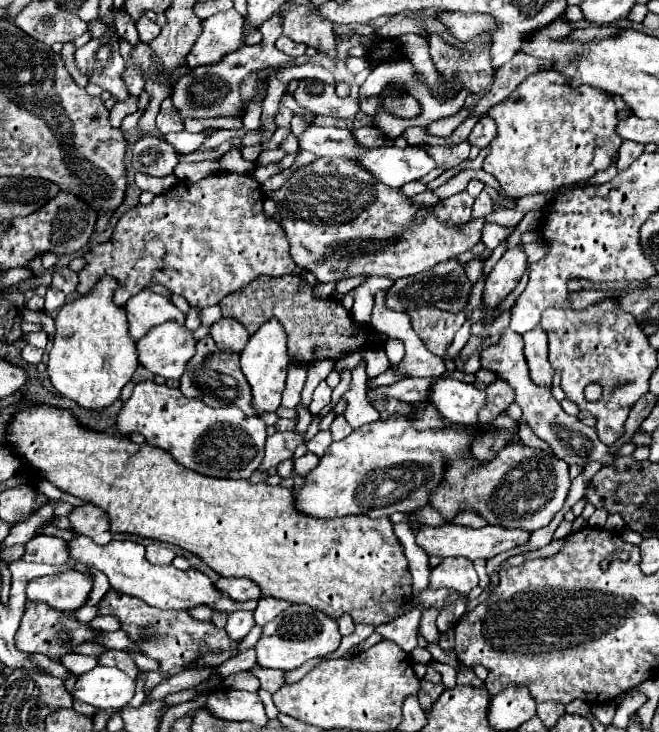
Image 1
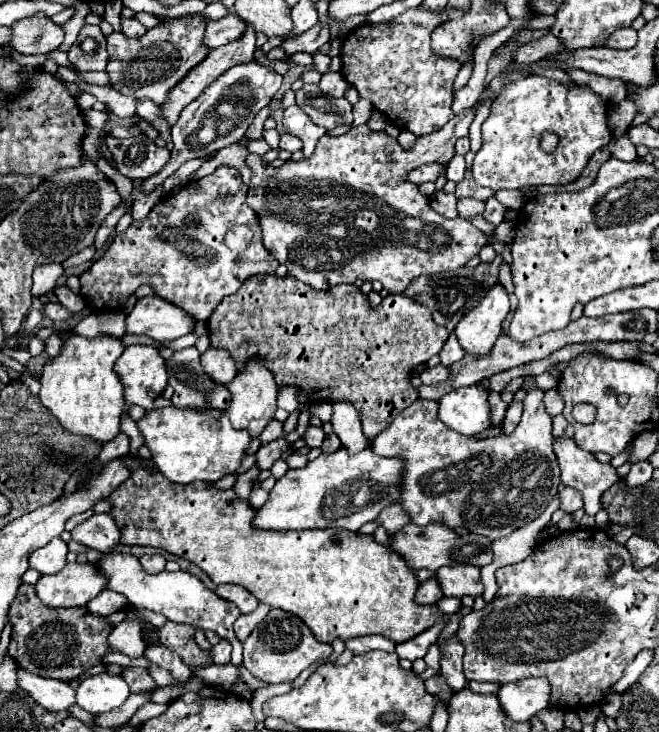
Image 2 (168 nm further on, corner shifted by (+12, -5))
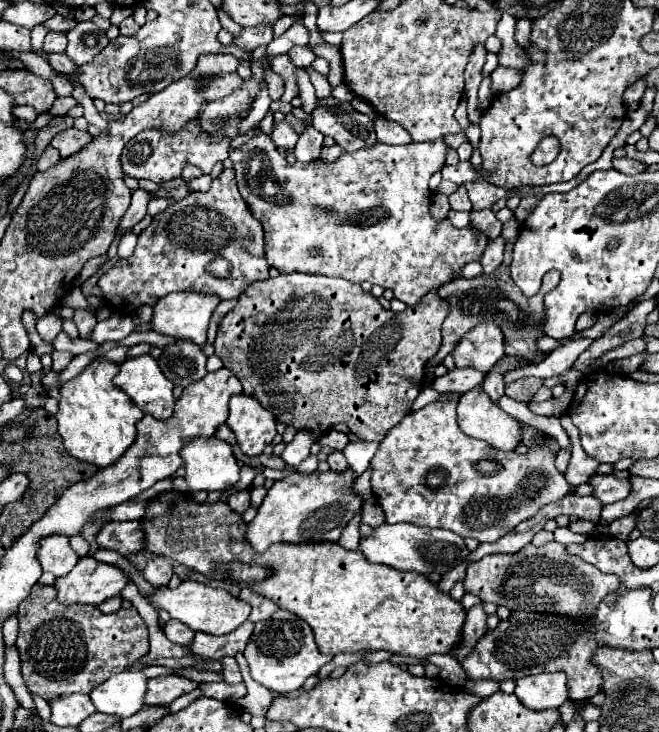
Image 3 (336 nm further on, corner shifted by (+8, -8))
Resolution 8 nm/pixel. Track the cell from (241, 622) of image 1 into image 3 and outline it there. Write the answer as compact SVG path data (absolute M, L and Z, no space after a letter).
M220 659L220 661L224 665L224 681L230 683L230 685L242 683L242 675L240 675L240 669L238 669L236 659Z

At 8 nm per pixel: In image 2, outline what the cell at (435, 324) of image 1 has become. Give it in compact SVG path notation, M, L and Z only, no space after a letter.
M252 276L236 294L224 298L208 318L210 344L226 348L236 360L238 370L250 356L260 356L274 372L278 386L294 386L308 402L350 400L362 418L364 436L372 442L390 422L406 410L416 398L416 388L410 384L410 368L428 362L446 344L450 332L432 320L426 306L412 302L400 294L388 294L378 306L368 302L368 296L354 284L338 284L330 290L314 290L292 276Z

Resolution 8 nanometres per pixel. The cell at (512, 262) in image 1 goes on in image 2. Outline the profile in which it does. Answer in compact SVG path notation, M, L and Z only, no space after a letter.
M498 282L490 286L484 298L456 326L456 336L466 354L488 354L494 346L500 324L510 310L508 292Z

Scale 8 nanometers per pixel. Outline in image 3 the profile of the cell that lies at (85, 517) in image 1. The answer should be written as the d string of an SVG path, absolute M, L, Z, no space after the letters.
M112 521L110 525L102 527L102 531L96 537L96 543L98 547L112 549L124 557L128 557L130 553L138 553L146 547L144 529L140 521L126 521L126 523Z

